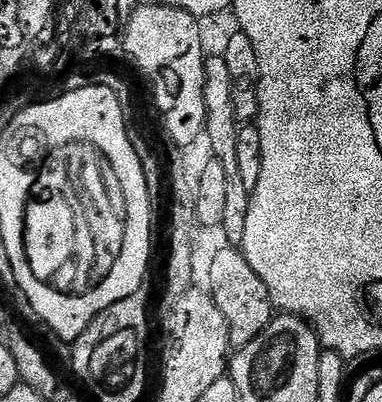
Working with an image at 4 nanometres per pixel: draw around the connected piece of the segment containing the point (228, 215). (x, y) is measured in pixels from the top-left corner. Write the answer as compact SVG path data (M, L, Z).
M209 56L205 60L204 100L207 107L206 141L208 139L212 145L211 154L222 161L222 169L226 172L226 206L224 212L222 212L222 221L220 222L222 232L224 231L223 242L228 245L240 245L243 244L246 237L246 217L250 213L252 193L246 189L243 183L238 164L237 137L240 127L234 117L232 82L223 56Z

